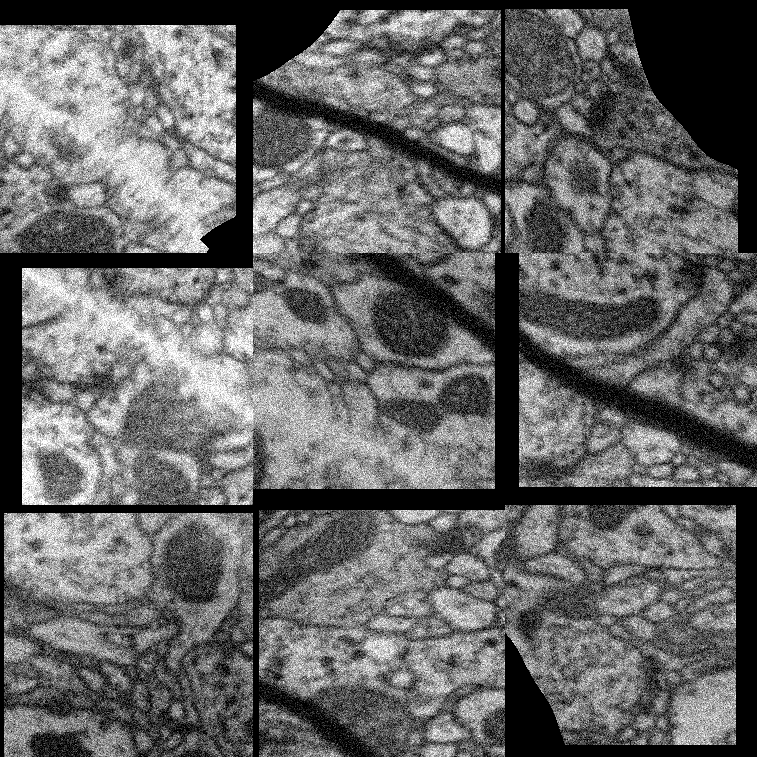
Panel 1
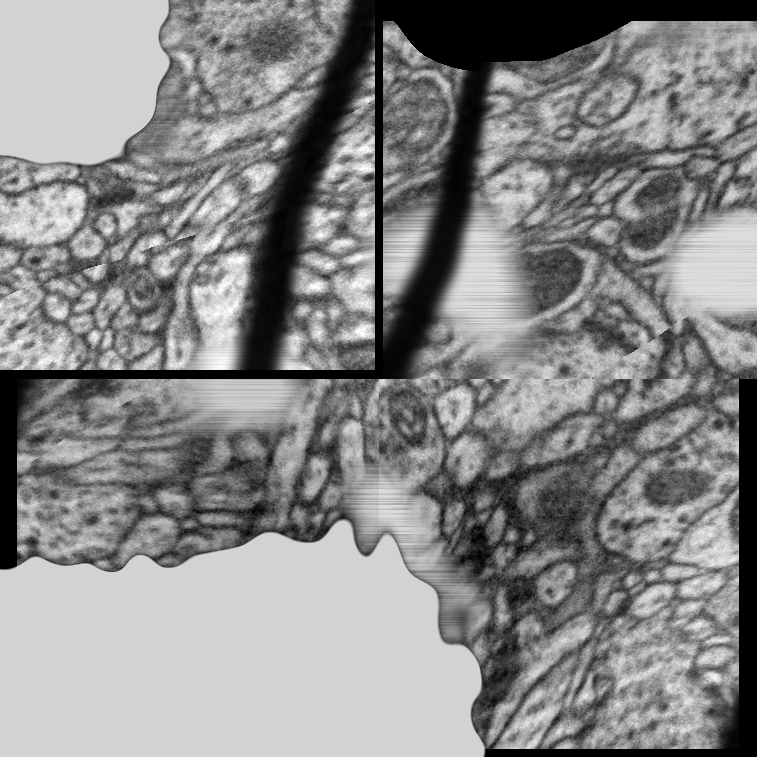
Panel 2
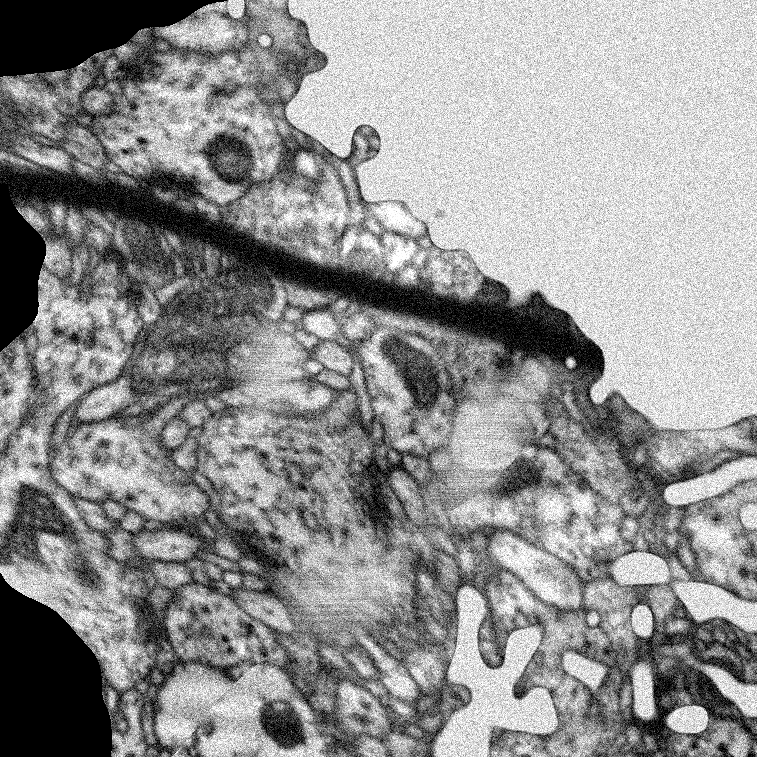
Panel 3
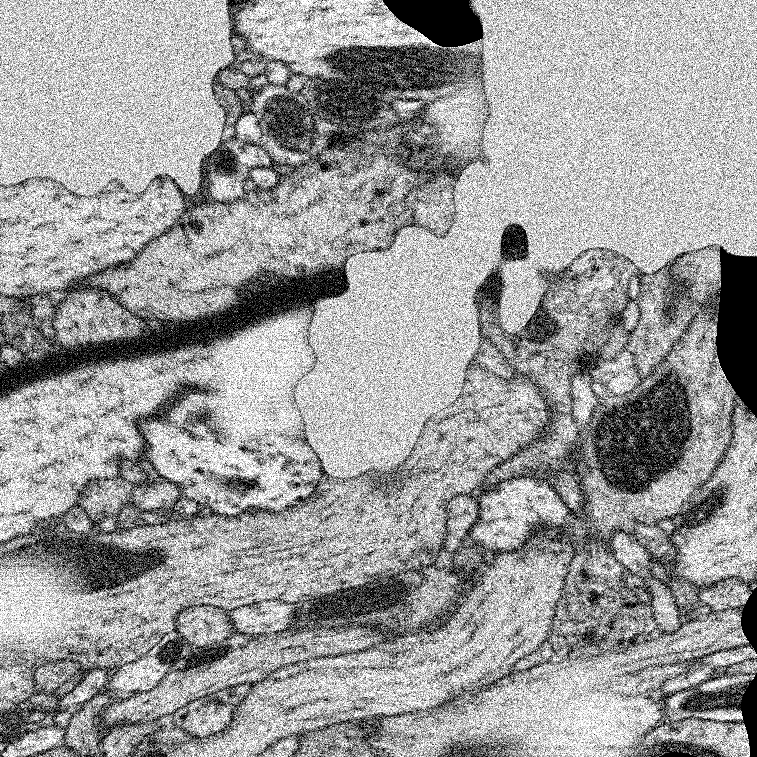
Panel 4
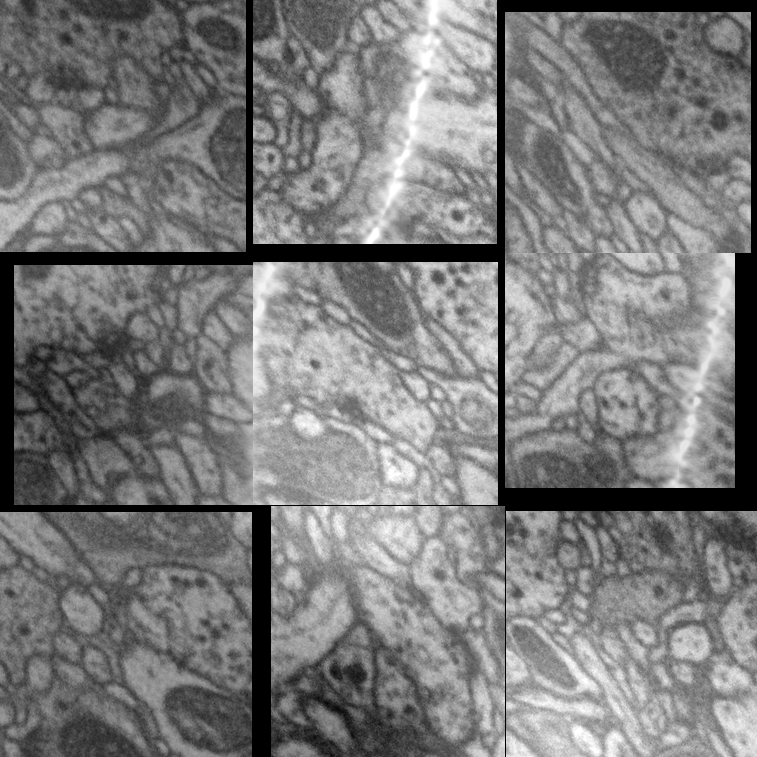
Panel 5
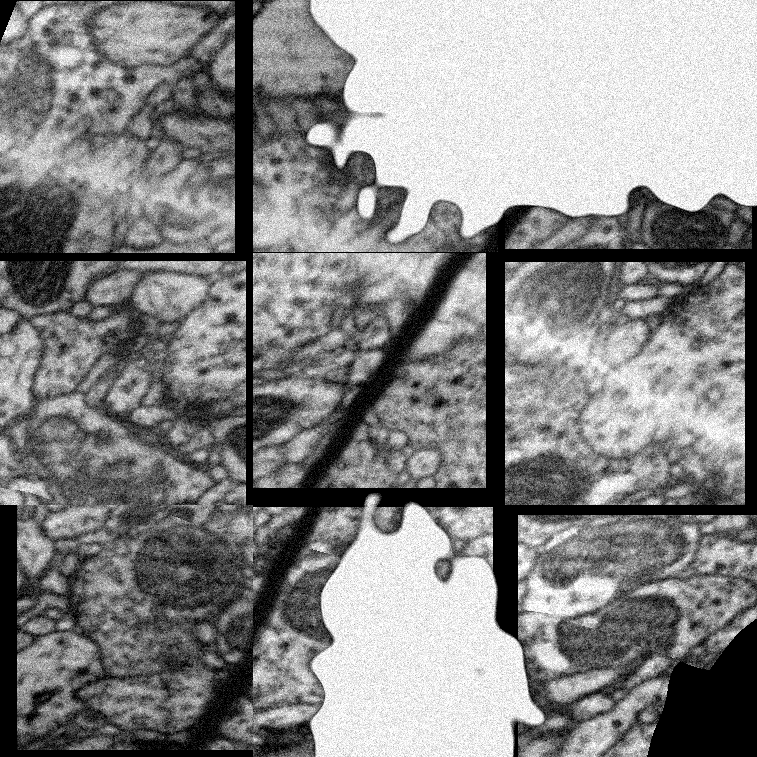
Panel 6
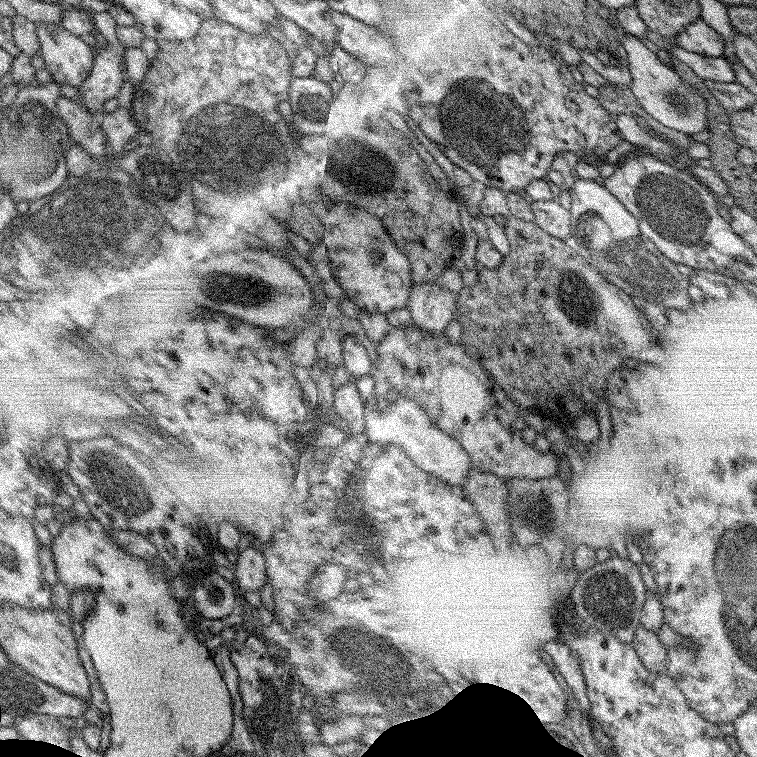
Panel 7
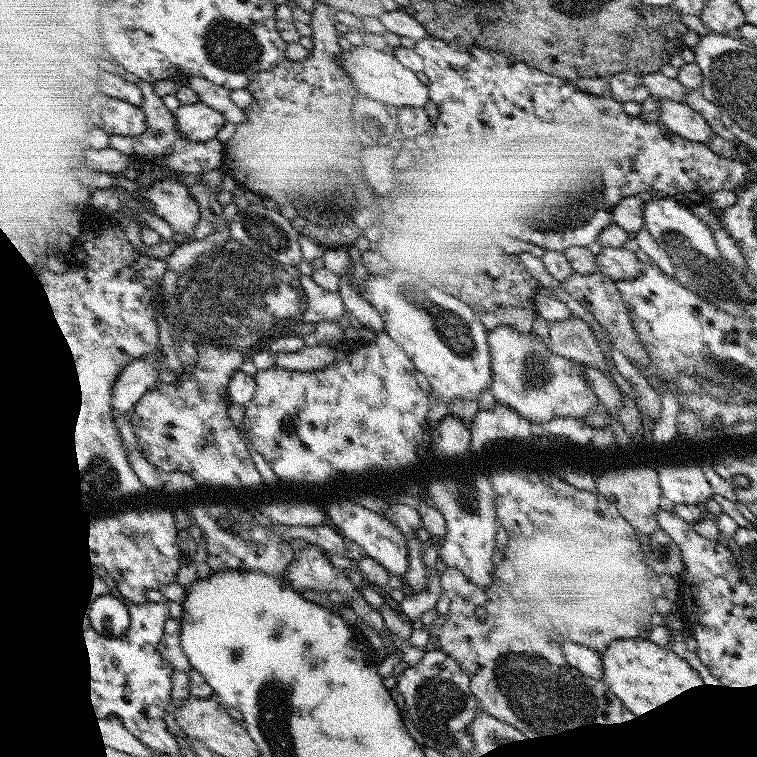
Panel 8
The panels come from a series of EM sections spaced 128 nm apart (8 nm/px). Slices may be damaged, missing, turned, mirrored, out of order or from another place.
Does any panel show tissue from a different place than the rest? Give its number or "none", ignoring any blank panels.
4

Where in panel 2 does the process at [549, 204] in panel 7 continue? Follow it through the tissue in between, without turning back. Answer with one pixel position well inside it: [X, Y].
[699, 586]

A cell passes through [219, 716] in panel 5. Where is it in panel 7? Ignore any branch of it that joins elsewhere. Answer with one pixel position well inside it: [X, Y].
[609, 237]

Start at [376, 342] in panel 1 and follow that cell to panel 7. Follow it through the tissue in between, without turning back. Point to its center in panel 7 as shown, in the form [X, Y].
[431, 308]

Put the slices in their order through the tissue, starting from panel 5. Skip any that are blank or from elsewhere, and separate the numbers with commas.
5, 2, 6, 7, 3, 8, 1

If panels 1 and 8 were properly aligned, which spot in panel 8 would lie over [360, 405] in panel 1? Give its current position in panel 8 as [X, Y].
[454, 429]

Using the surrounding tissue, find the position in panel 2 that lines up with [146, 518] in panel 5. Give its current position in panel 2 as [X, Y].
[553, 548]

